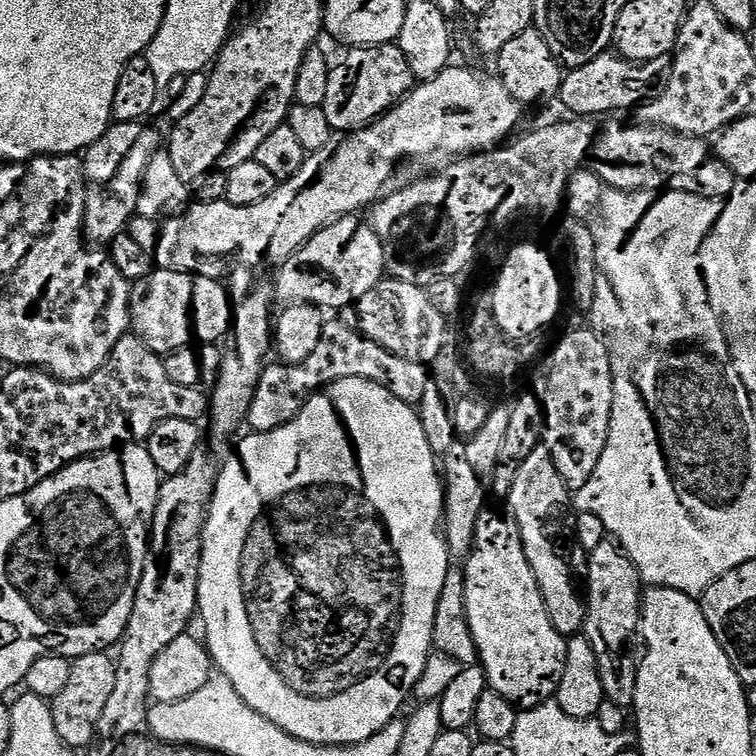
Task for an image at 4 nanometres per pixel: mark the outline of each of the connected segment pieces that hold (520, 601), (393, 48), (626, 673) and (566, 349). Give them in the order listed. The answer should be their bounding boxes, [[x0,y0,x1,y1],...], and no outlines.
[[462,510,568,710],[324,43,414,134],[582,538,642,709],[542,328,614,494]]

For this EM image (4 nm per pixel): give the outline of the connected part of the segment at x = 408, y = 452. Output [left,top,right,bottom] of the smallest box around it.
[196,378,450,746]

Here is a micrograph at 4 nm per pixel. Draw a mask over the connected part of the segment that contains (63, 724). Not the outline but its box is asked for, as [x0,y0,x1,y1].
[50,651,117,749]

